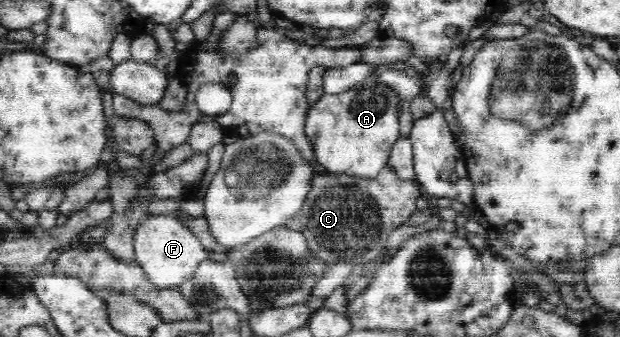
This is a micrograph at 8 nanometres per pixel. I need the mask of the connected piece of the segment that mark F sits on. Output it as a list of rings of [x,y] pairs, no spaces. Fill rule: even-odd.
[[[157,214],[144,217],[135,233],[135,261],[143,268],[148,280],[161,289],[181,286],[194,274],[197,266],[208,259],[199,239],[181,221],[171,216]]]

